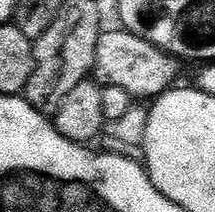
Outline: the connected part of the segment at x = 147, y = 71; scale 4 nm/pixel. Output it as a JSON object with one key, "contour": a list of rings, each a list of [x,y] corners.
{"contour":[[[115,26],[112,32],[100,31],[99,39],[94,41],[93,48],[95,48],[93,76],[102,87],[121,86],[125,94],[129,94],[139,102],[154,101],[156,96],[170,92],[176,87],[178,80],[175,79],[179,76],[180,61],[122,27]]]}

